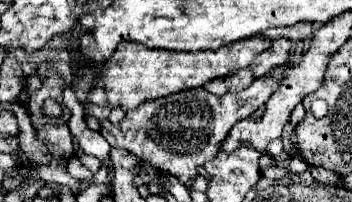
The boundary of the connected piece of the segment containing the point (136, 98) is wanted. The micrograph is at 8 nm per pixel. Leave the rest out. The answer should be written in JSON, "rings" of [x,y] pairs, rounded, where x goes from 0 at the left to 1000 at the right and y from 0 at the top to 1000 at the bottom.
{"rings":[[[747,168],[628,228],[616,257],[480,257],[480,248],[429,248],[389,208],[344,208],[327,267],[281,347],[270,386],[270,436],[253,455],[247,495],[259,515],[344,535],[355,554],[389,535],[412,495],[446,495],[526,436],[565,436],[611,386],[651,376],[685,337],[702,337],[713,297],[764,248],[770,198]]]}

